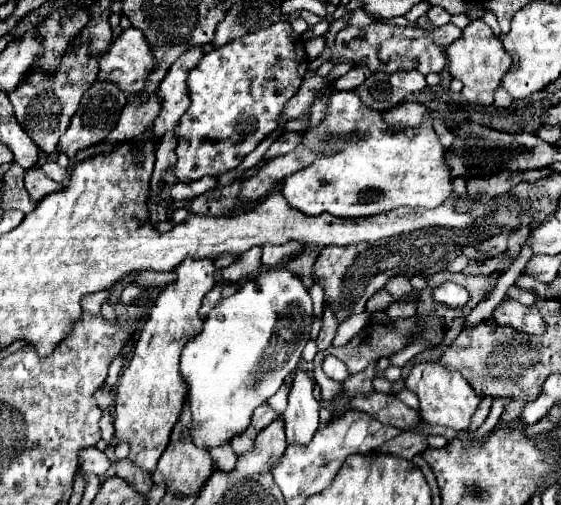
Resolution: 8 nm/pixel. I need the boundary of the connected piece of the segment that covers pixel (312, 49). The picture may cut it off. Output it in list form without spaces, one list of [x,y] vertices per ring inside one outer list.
[[[318,36],[312,39],[312,41],[308,41],[305,43],[305,52],[307,54],[307,57],[310,61],[315,60],[318,58],[325,45],[325,36]]]

